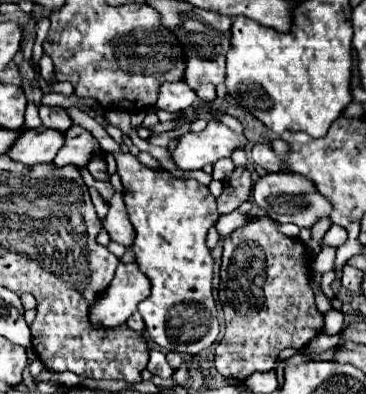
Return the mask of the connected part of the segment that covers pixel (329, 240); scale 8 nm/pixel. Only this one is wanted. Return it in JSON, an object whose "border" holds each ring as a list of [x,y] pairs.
{"border":[[[332,224],[330,230],[326,232],[326,236],[322,238],[320,248],[326,248],[326,246],[330,246],[330,248],[340,248],[340,246],[346,242],[346,238],[348,238],[348,232],[346,232],[342,226]]]}

